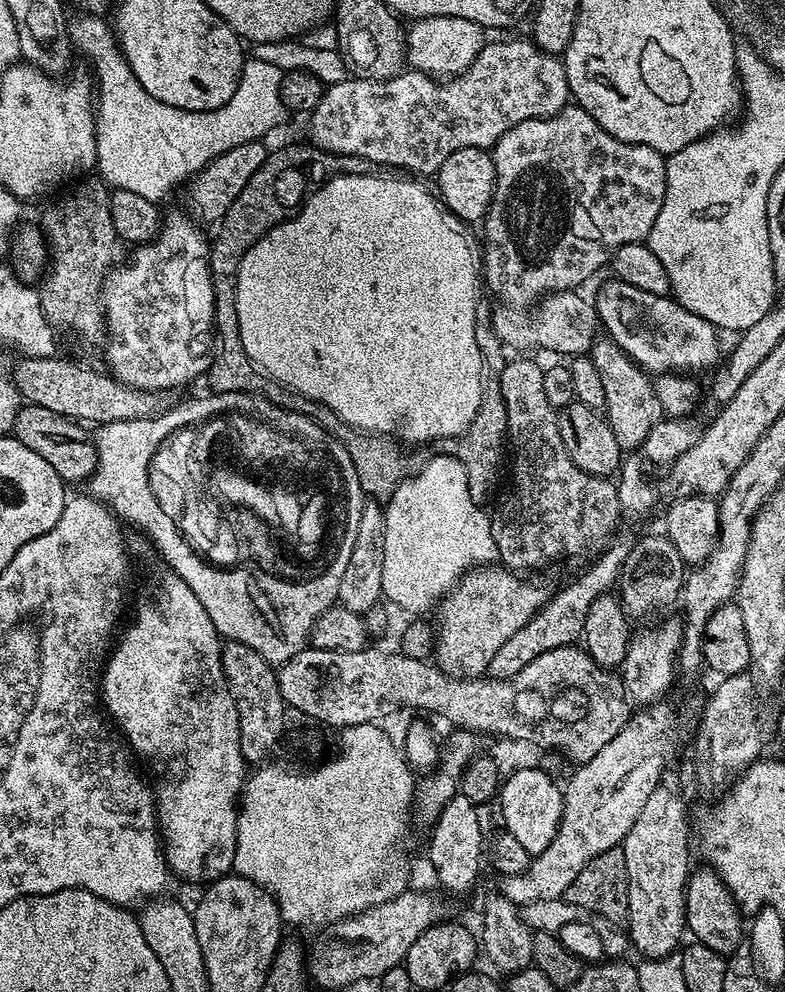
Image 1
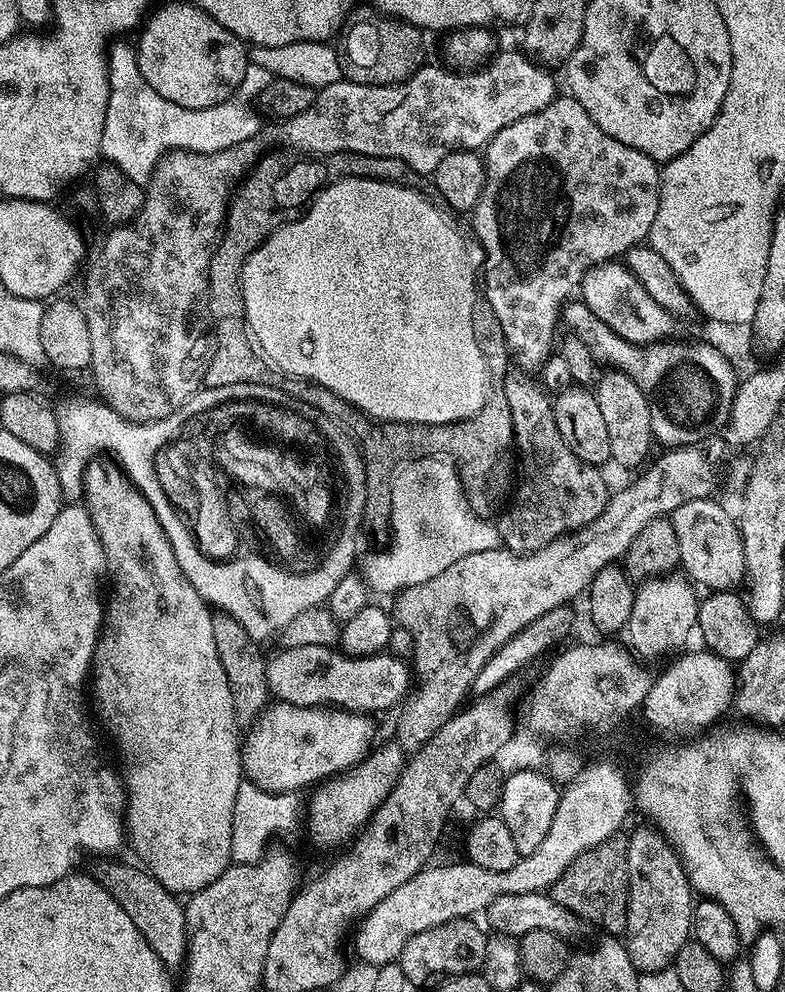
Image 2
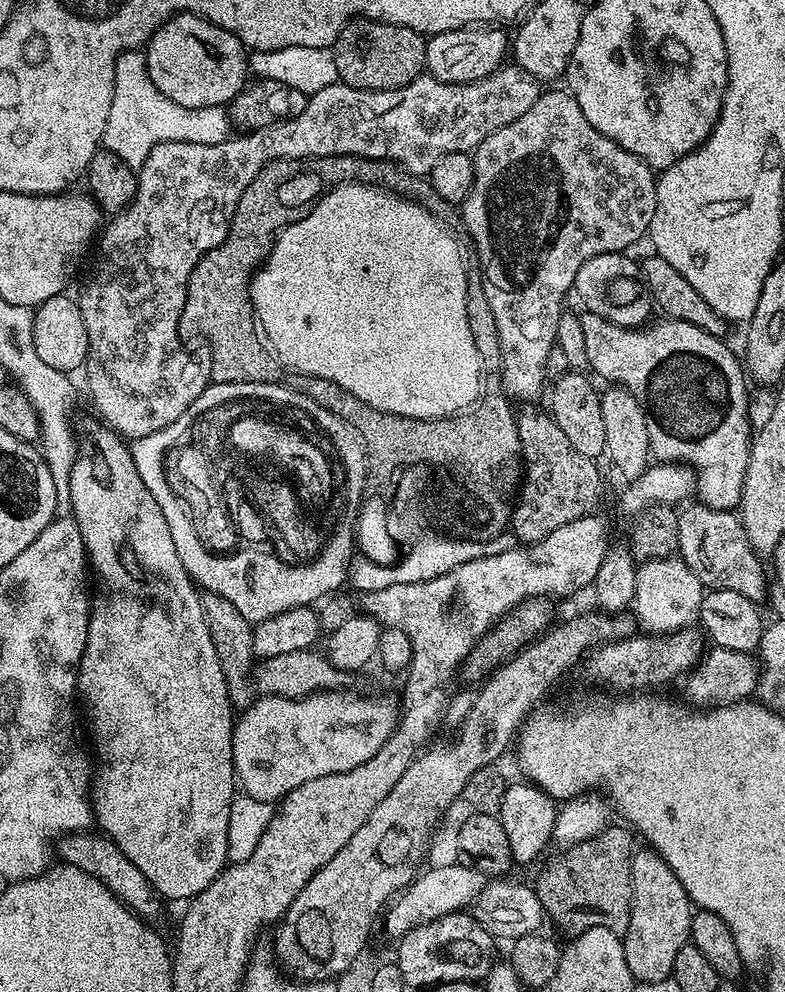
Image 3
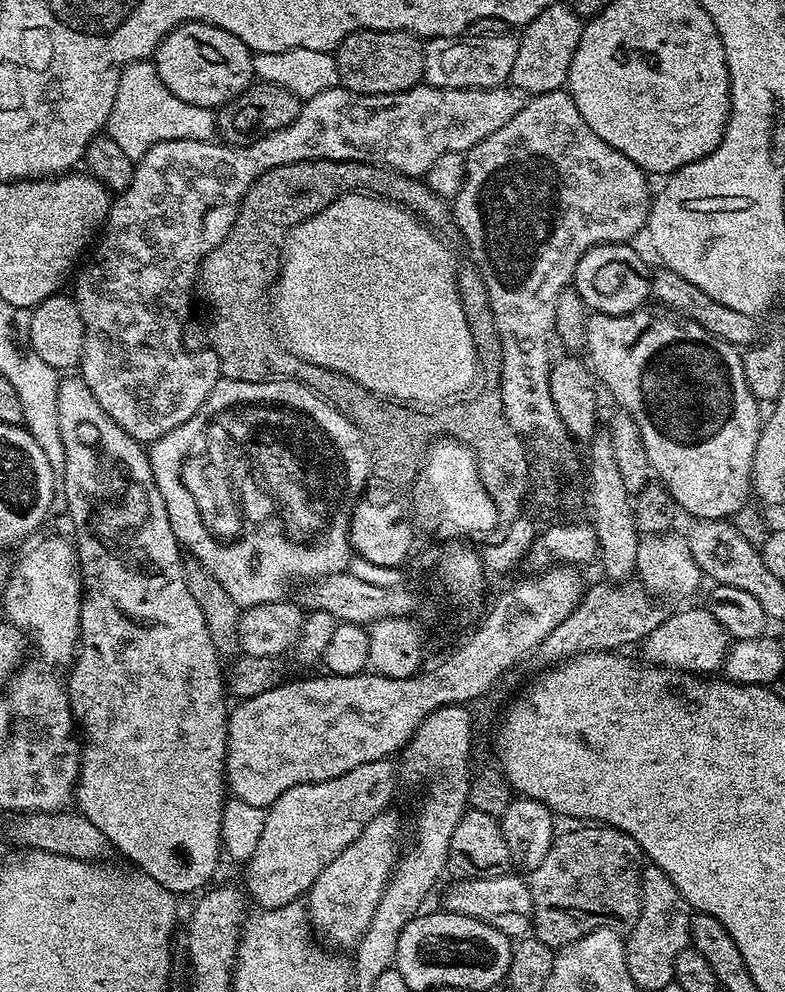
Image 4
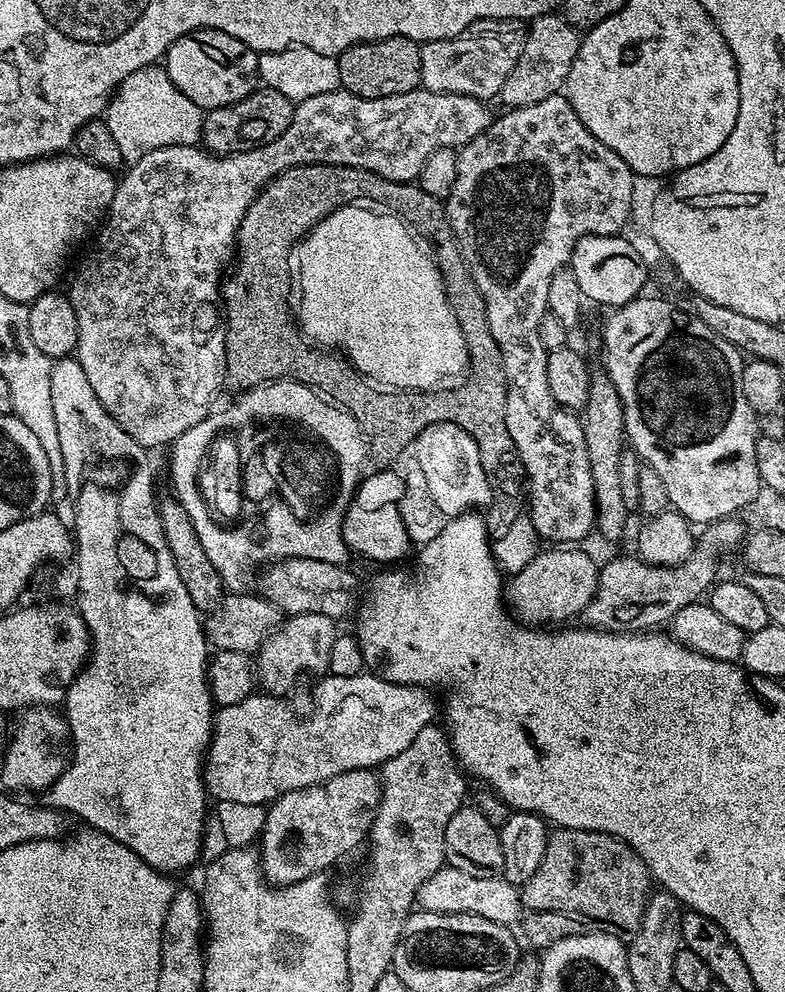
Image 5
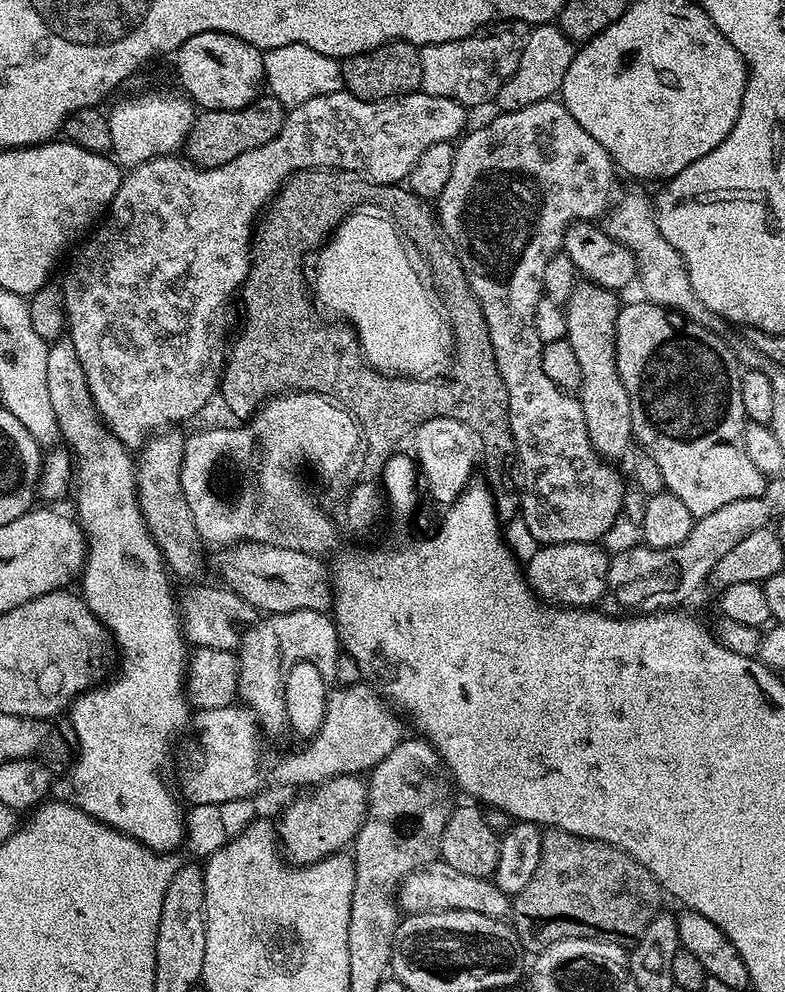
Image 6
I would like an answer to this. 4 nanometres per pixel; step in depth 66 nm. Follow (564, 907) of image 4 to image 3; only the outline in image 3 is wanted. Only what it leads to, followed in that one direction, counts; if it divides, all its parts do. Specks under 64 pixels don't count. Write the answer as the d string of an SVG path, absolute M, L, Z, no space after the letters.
M604 826L589 840L565 847L561 851L564 853L534 881L545 917L553 920L567 934L579 934L594 926L606 926L606 930L623 934L630 926L630 870L632 853L637 851L638 844L632 841L633 833L624 828Z

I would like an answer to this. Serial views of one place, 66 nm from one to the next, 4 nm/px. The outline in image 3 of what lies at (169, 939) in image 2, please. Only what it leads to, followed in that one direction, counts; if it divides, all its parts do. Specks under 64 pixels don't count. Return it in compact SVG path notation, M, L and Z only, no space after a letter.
M76 830L71 834L59 837L60 852L64 855L61 856L63 863L73 864L78 870L98 878L138 916L149 918L148 916L154 915L159 910L160 904L162 905L162 900L152 889L152 883L144 877L142 870L138 870L138 866L134 866L134 862L130 862L130 858L126 858L126 854L122 854L122 850L118 850L118 846L113 840L103 834L97 834L95 831L93 831L94 833L84 831Z

